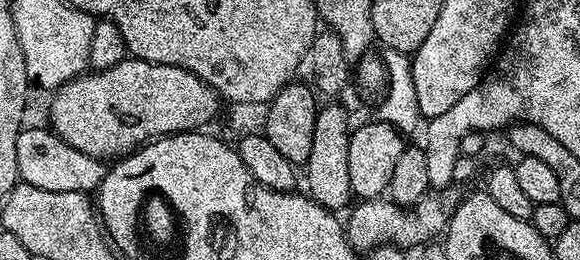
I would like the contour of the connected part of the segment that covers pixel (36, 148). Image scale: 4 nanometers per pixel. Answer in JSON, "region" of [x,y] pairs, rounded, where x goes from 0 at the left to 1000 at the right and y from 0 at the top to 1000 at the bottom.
{"region":[[[43,488],[29,519],[29,658],[38,708],[71,719],[71,735],[133,735],[157,750],[178,700],[181,635],[172,608],[119,565],[119,550],[86,492]]]}

